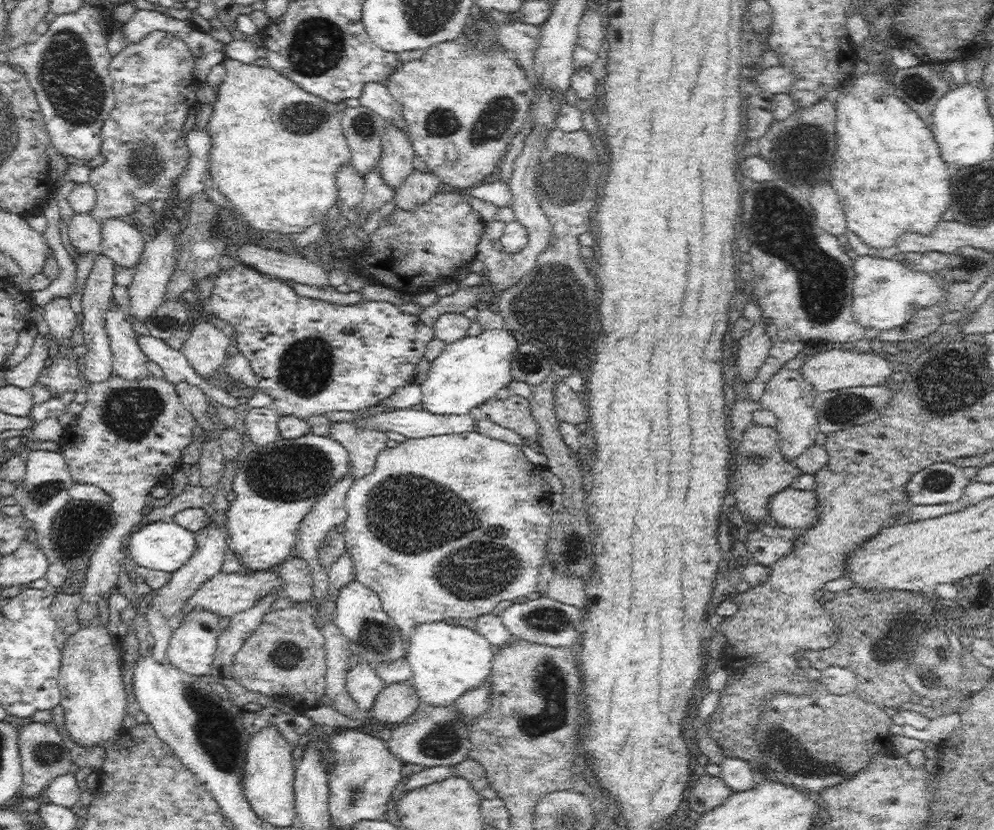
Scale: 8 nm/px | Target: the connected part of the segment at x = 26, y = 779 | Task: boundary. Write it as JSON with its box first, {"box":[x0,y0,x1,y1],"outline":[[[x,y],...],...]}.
{"box":[18,721,72,799],"outline":[[[32,721],[18,729],[18,748],[23,776],[18,799],[33,798],[43,793],[57,776],[69,773],[72,770],[72,761],[54,724]]]}

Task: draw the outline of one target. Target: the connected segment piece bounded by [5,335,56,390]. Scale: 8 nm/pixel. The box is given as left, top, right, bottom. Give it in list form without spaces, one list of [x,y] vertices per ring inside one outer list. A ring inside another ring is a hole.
[[[38,335],[33,342],[30,354],[17,366],[5,369],[7,384],[24,390],[34,386],[34,382],[38,380],[40,372],[46,366],[47,349],[54,348],[54,346],[56,346],[56,341],[51,340],[51,336],[48,339],[46,335]]]

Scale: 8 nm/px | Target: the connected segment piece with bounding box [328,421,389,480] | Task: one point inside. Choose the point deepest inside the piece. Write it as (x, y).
(363, 445)

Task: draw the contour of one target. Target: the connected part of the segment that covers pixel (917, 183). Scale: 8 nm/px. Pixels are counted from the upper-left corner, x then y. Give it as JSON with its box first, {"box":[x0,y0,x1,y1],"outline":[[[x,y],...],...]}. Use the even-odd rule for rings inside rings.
{"box":[830,72,952,250],"outline":[[[868,72],[844,86],[834,103],[838,152],[834,154],[830,184],[843,204],[847,230],[856,232],[863,242],[876,250],[895,245],[897,238],[906,231],[929,235],[949,209],[951,199],[952,171],[940,158],[934,135],[930,134],[932,129],[900,100],[894,89],[888,74]]]}

